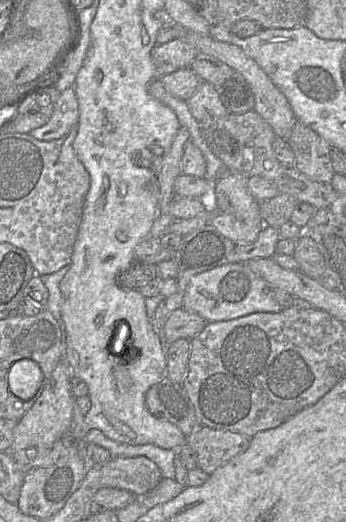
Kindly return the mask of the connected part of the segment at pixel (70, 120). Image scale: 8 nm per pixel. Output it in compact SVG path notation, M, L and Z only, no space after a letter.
M70 87L60 93L49 121L43 126L33 129L29 134L41 141L58 139L73 125L78 124L78 119L78 100L74 89Z

